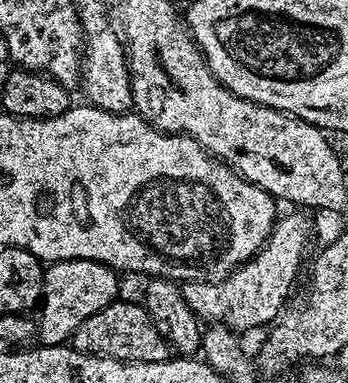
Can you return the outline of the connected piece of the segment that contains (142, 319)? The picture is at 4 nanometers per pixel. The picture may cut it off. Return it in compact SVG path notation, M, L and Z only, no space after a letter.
M118 299L107 307L95 311L91 319L83 319L71 338L72 348L80 353L89 353L93 357L113 357L117 361L142 361L143 363L159 363L171 357L169 344L155 331L155 323L151 323L151 315L144 304Z

